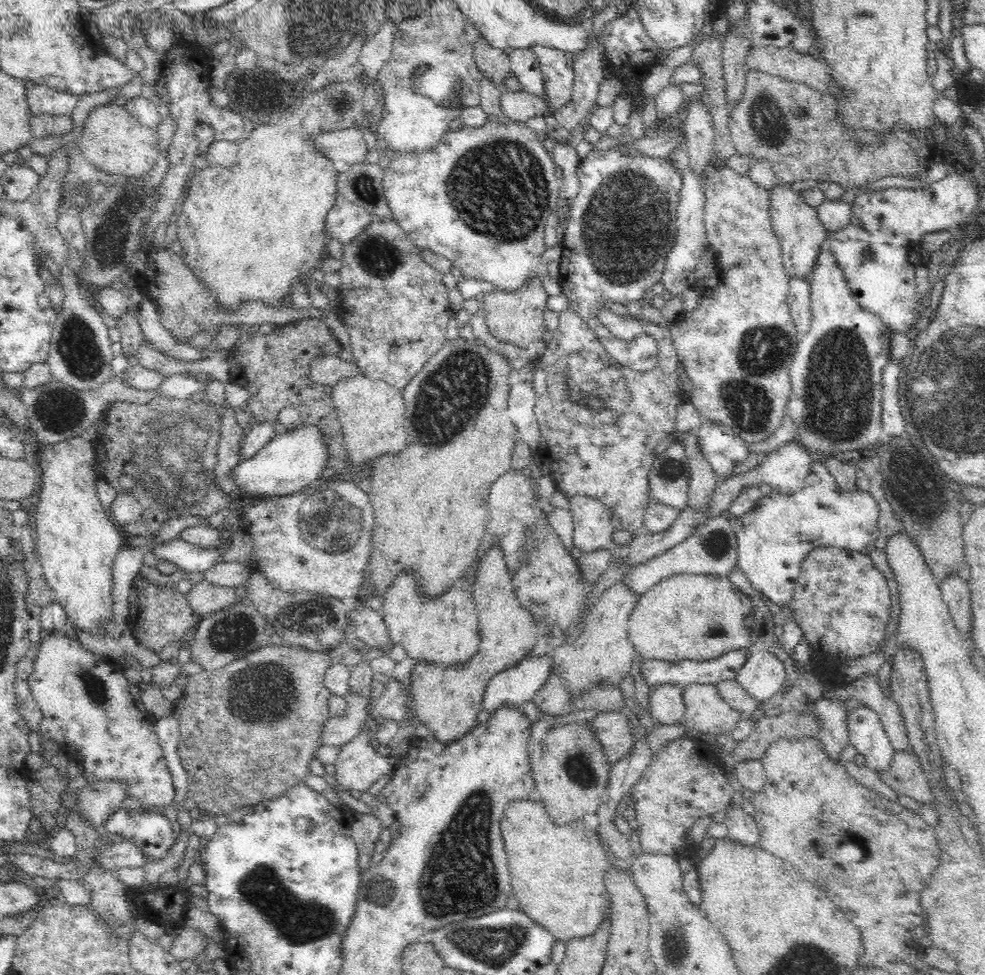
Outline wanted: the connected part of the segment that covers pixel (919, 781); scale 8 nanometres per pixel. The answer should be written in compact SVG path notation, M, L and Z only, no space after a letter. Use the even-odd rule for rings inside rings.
M896 750L890 770L876 773L898 794L909 796L920 804L932 804L934 795L928 777L914 752L907 752L907 750L897 752Z

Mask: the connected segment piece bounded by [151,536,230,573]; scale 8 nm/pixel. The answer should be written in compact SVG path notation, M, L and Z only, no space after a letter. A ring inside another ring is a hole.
M176 537L172 541L151 549L157 560L167 560L174 563L178 570L202 573L210 570L214 564L223 562L222 556L230 545L230 539L225 538L216 547L204 548L190 544Z

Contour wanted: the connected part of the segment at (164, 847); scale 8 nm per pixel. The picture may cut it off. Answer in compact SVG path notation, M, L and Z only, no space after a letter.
M120 808L114 811L106 820L104 827L112 834L119 834L122 840L133 842L141 847L147 862L162 860L170 848L176 844L176 833L172 830L172 823L157 810L141 809L138 811L128 811Z

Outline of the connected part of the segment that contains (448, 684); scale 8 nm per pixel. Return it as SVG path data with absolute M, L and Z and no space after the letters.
M498 546L486 550L480 560L475 583L468 588L472 590L479 617L481 642L478 652L468 663L442 667L420 661L411 670L412 710L420 723L444 744L462 739L479 726L478 712L482 710L484 692L492 676L514 667L529 656L540 637L538 621L522 608L514 595L512 577Z

